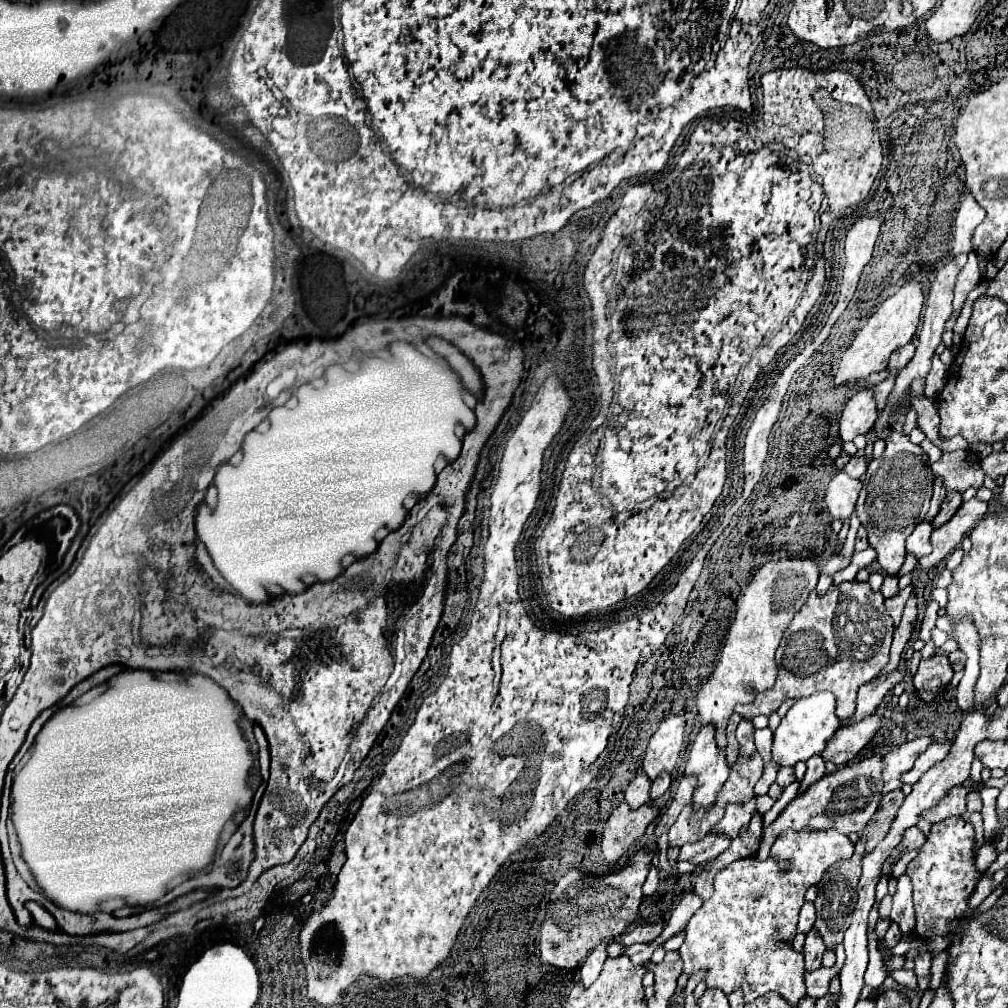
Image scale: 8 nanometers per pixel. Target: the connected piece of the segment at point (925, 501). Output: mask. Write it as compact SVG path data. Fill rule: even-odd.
M892 432L886 438L884 454L868 464L862 492L856 504L856 514L868 530L868 542L878 554L876 562L888 576L898 576L906 558L904 542L912 534L912 530L926 518L932 498L932 482L934 474L928 466L928 456L920 446L912 444L910 438L900 432Z

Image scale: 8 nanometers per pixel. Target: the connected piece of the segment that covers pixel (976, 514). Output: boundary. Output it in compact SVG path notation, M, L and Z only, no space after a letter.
M972 498L968 502L962 502L962 506L956 510L956 514L940 528L934 528L932 536L930 536L930 544L932 544L932 554L922 556L918 560L920 568L930 568L936 566L940 560L944 560L954 548L958 548L960 540L976 526L978 520L982 520L986 516L988 504Z

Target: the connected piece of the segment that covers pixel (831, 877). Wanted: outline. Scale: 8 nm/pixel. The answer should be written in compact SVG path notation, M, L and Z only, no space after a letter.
M860 836L860 840L856 842L854 856L850 860L842 860L842 862L832 864L820 880L820 884L824 884L824 886L818 890L818 896L816 896L816 902L814 902L816 904L816 914L818 914L814 928L820 932L820 936L824 938L828 948L834 948L844 938L844 932L846 932L846 926L848 926L848 916L852 914L852 904L856 904L856 884L858 884L858 878L860 878L860 872L862 872L860 862L864 858L864 848L866 848L866 840L864 840L864 836Z

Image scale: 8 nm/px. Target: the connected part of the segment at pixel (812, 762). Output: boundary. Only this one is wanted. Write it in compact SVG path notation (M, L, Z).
M820 754L812 756L812 758L806 762L806 766L808 766L808 770L806 770L804 780L802 780L800 788L798 788L798 794L806 792L808 786L812 786L814 782L818 782L818 780L824 776L824 762L822 762L822 756L820 756Z

